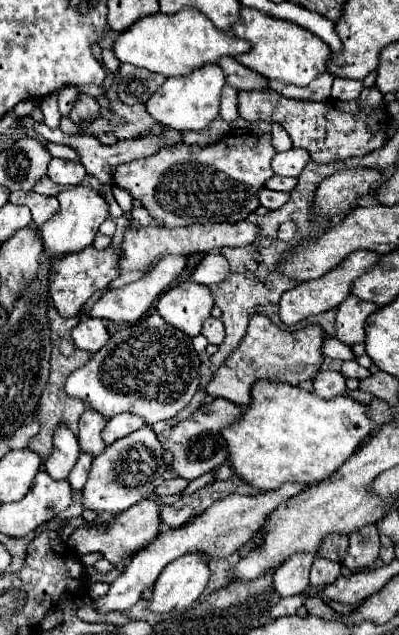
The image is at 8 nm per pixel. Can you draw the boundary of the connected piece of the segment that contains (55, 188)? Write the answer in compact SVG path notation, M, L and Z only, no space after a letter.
M48 176L42 178L42 182L36 182L36 184L34 184L34 192L40 192L40 194L44 194L44 196L56 196L60 190L64 190L64 186L54 184Z

